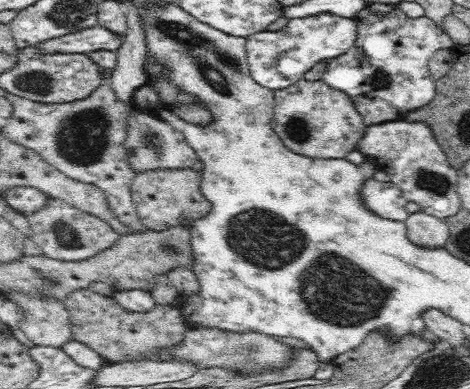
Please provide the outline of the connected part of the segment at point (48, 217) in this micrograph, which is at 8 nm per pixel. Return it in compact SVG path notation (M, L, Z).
M51 197L37 212L24 215L29 222L31 239L42 249L43 255L61 261L81 261L111 247L120 235L105 221L94 218L69 205L63 199Z

